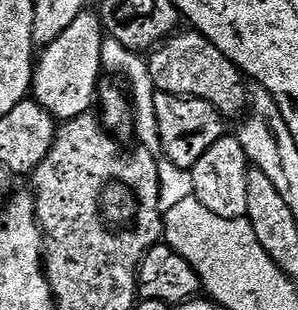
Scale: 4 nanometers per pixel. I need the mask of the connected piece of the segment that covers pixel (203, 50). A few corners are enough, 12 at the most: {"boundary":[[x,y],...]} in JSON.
{"boundary":[[196,29],[148,52],[154,88],[246,107],[242,72]]}

